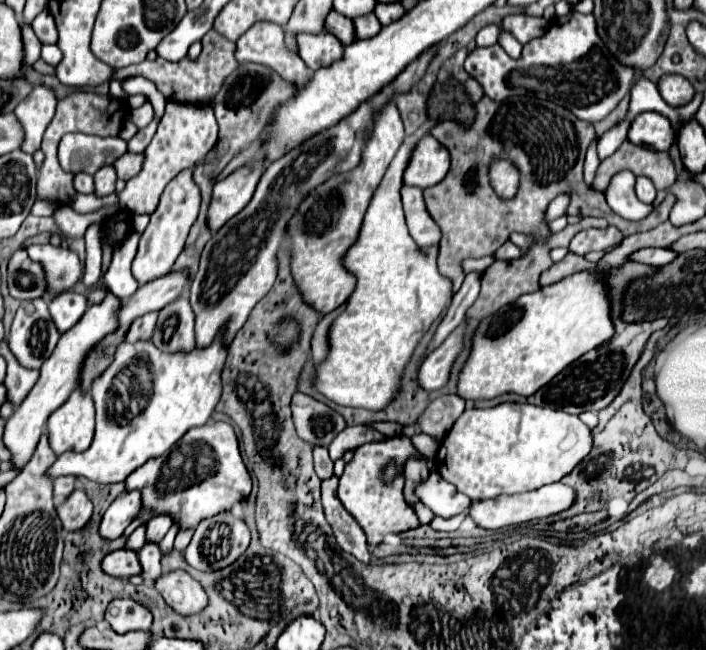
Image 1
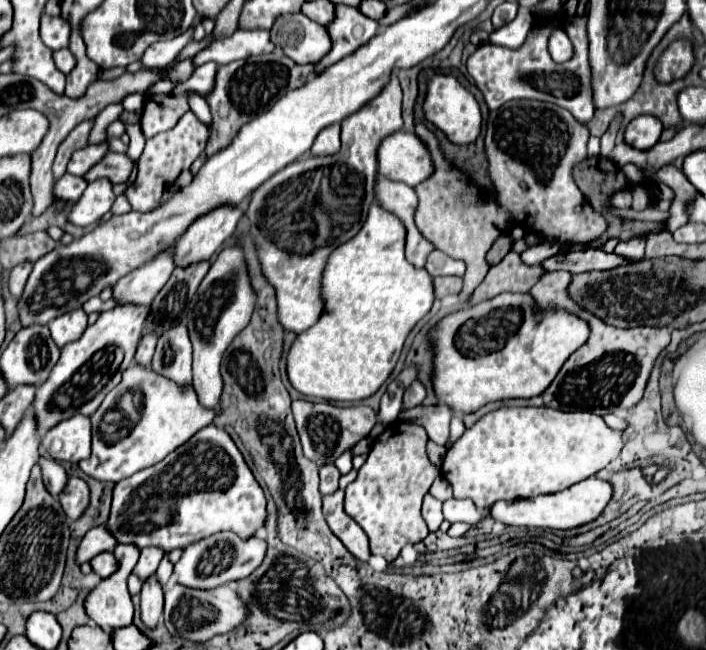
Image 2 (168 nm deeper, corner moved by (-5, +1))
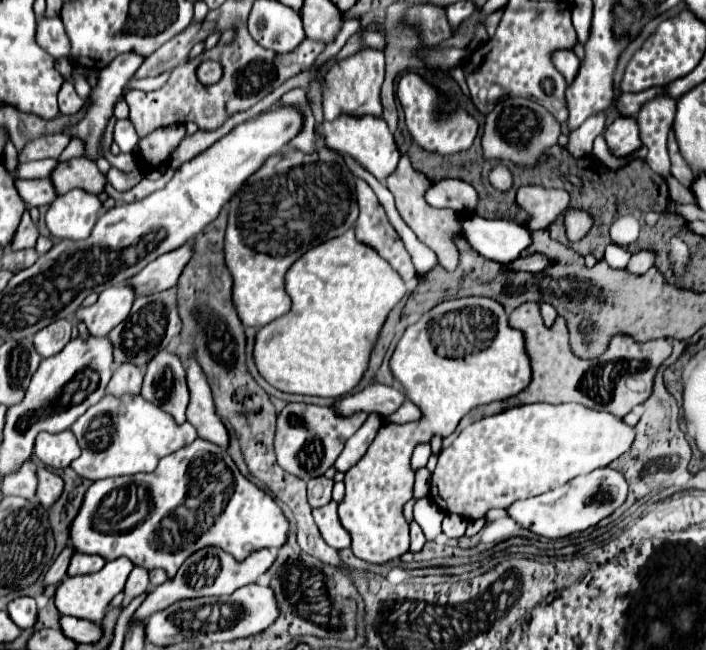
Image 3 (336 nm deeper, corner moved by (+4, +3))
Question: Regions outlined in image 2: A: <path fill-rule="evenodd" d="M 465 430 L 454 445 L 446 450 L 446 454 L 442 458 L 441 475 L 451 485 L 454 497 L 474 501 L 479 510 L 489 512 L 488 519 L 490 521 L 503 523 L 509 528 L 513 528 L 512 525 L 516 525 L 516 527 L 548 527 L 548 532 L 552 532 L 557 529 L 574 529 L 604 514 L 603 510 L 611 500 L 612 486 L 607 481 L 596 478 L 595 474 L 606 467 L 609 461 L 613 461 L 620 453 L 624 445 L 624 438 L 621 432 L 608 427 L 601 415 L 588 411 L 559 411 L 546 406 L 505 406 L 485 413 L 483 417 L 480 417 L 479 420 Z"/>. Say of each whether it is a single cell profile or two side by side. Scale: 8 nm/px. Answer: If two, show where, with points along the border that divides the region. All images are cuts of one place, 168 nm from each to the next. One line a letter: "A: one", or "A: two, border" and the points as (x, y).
A: two, border (594, 476), (583, 478), (556, 492), (513, 500), (496, 500), (487, 510)

